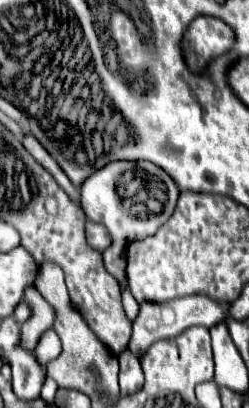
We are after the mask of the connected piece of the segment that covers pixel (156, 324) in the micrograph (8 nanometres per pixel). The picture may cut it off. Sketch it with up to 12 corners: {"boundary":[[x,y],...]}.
{"boundary":[[208,295],[142,303],[132,353],[192,325],[224,321],[230,303]]}

